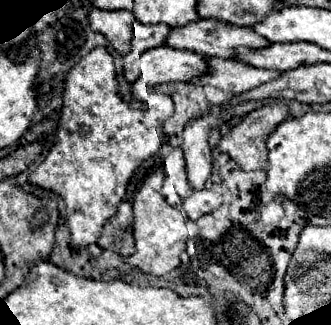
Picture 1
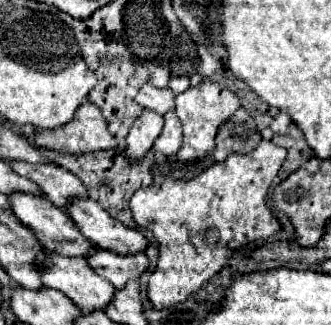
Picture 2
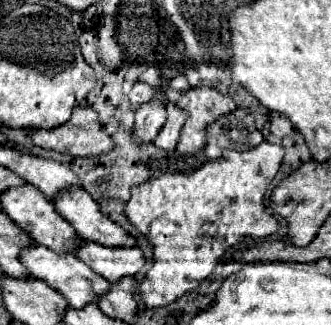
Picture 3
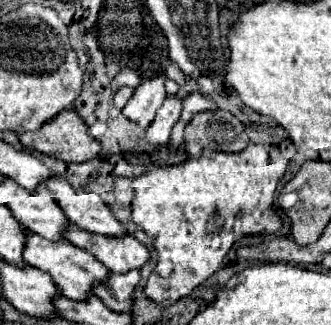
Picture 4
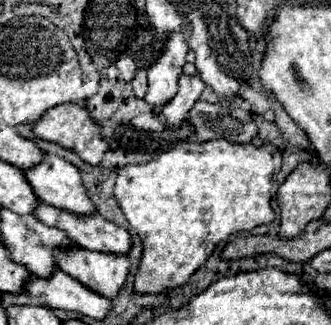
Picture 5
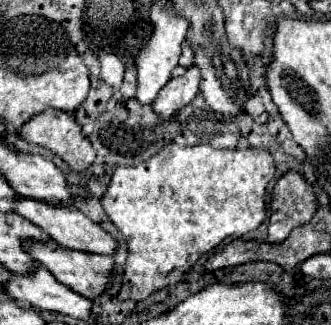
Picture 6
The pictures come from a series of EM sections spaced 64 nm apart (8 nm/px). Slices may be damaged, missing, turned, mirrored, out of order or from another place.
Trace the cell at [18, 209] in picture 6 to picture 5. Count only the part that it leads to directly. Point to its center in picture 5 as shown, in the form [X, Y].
[90, 231]

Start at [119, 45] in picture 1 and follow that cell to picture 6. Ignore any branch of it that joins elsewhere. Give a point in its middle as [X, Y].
[88, 274]

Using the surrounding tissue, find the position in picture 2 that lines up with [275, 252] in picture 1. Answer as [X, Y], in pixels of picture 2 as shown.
[123, 20]

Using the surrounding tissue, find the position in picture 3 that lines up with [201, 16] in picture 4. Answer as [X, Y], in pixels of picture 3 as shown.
[211, 14]

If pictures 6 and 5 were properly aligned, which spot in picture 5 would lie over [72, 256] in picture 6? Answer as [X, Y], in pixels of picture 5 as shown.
[80, 251]

